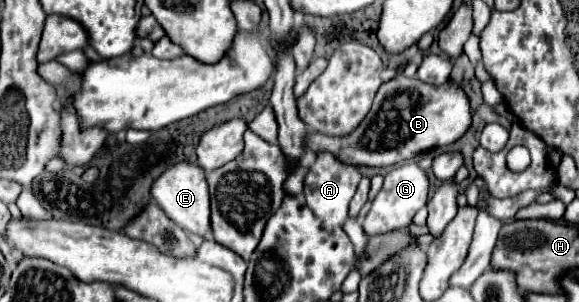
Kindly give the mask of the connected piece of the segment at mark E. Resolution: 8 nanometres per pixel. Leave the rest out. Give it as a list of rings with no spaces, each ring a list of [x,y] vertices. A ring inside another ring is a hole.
[[[180,161],[176,165],[170,165],[154,183],[150,189],[152,199],[156,205],[184,231],[204,237],[210,227],[210,199],[208,199],[208,183],[204,177],[204,169],[190,161]]]

